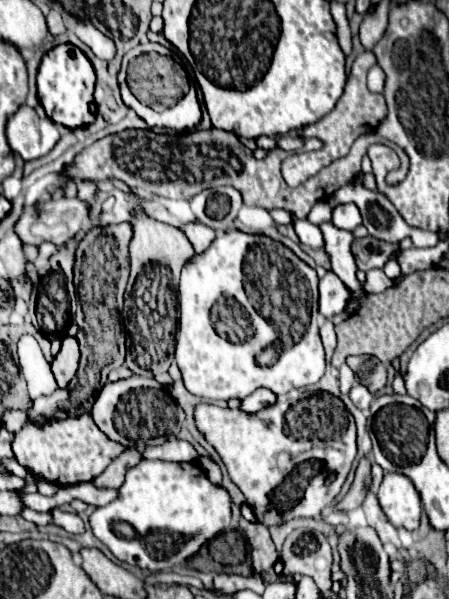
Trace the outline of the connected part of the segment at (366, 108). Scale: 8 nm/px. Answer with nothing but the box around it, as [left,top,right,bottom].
[304,52,386,164]

